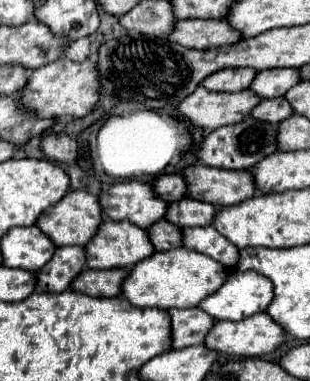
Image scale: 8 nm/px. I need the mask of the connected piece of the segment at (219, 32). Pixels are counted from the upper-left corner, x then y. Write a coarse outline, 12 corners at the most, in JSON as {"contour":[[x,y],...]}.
{"contour":[[184,19],[168,39],[192,49],[234,45],[226,19]]}

